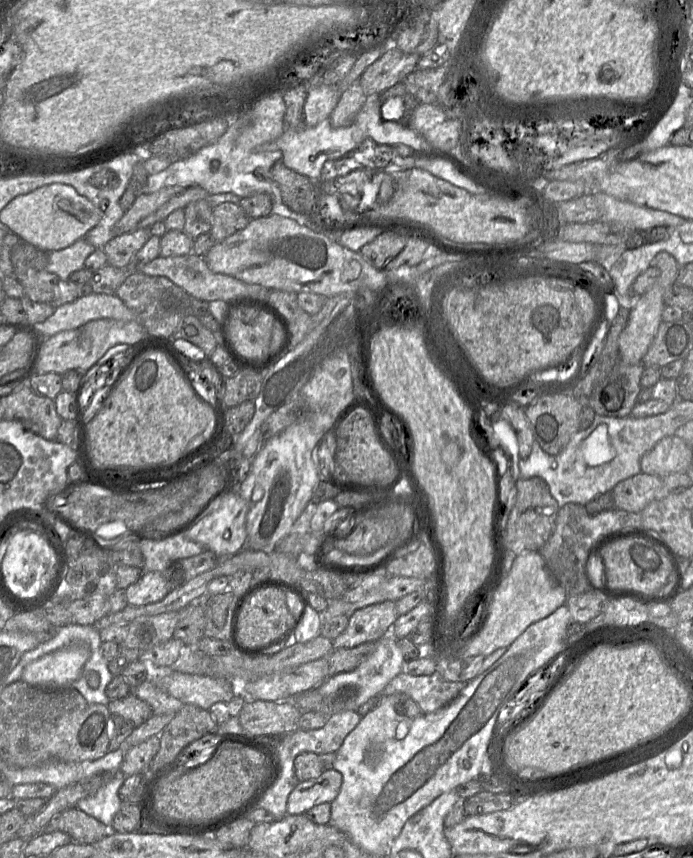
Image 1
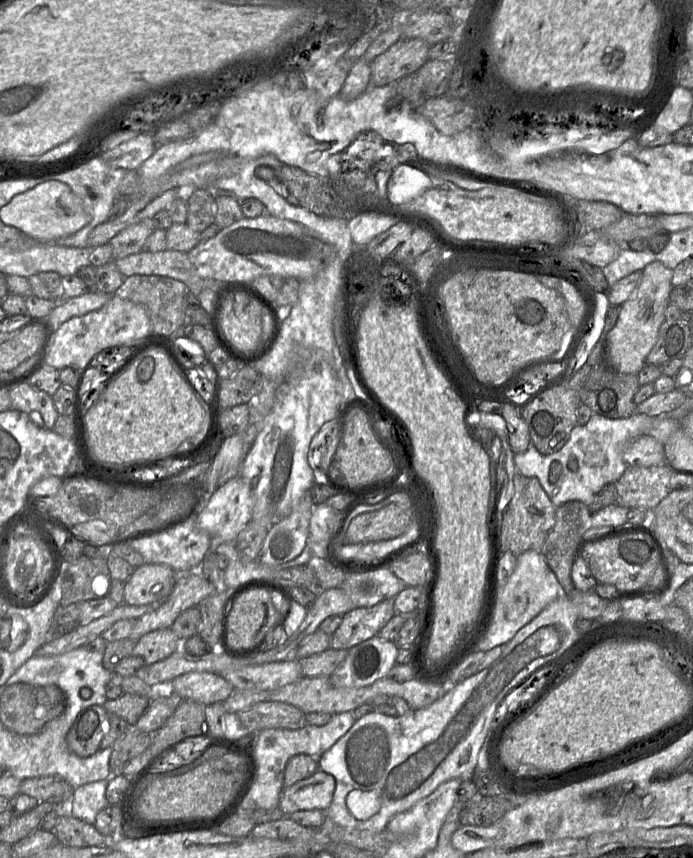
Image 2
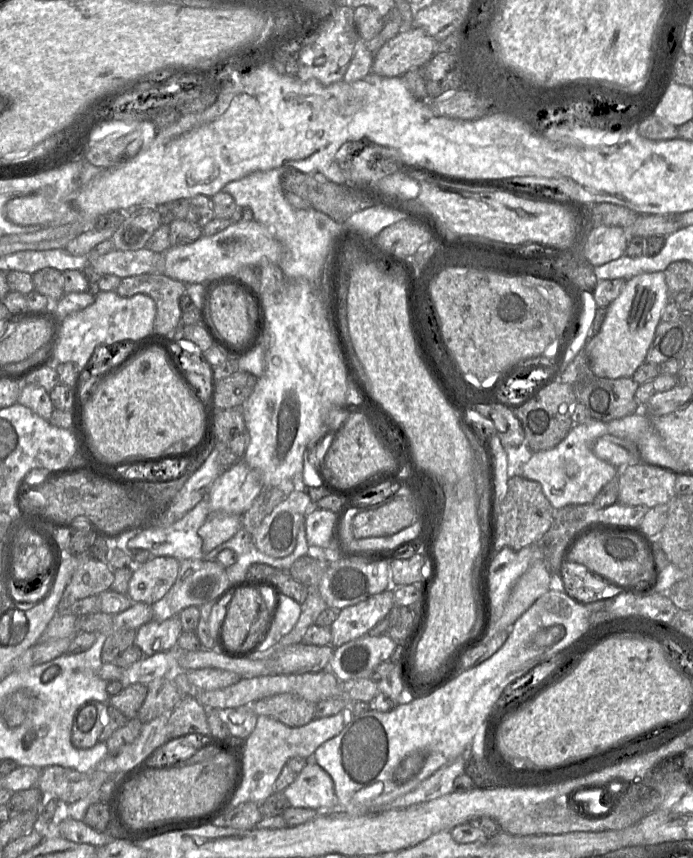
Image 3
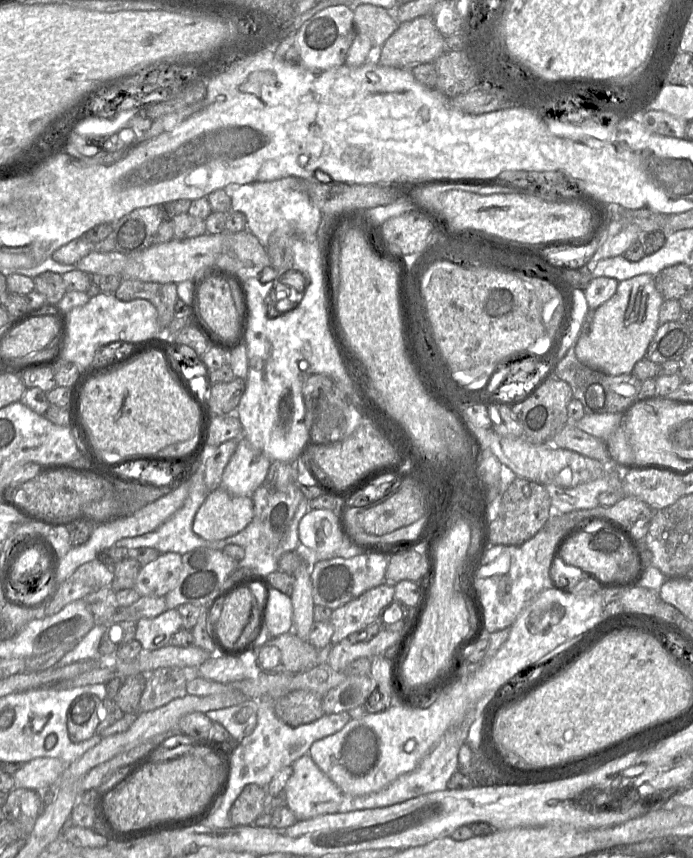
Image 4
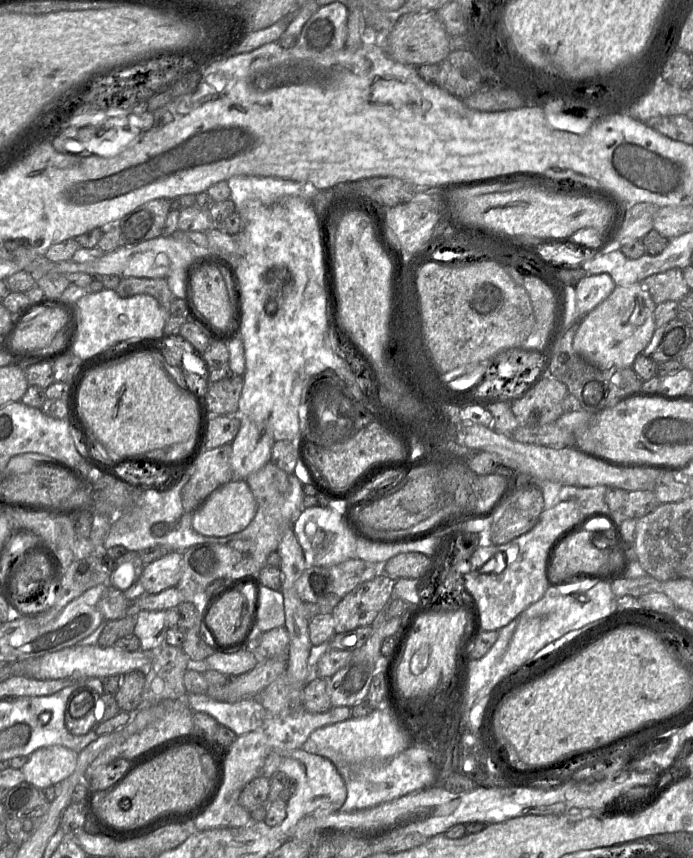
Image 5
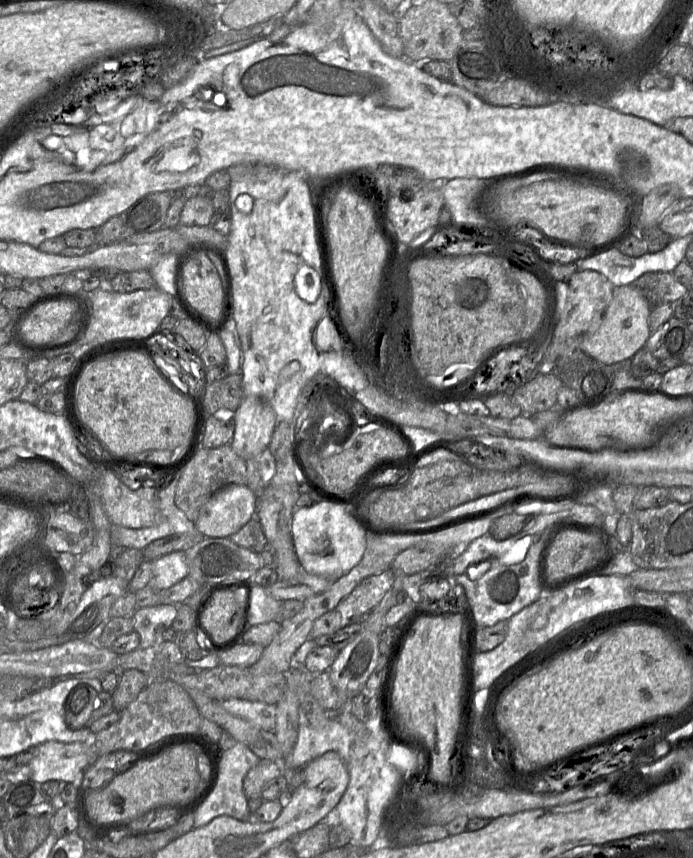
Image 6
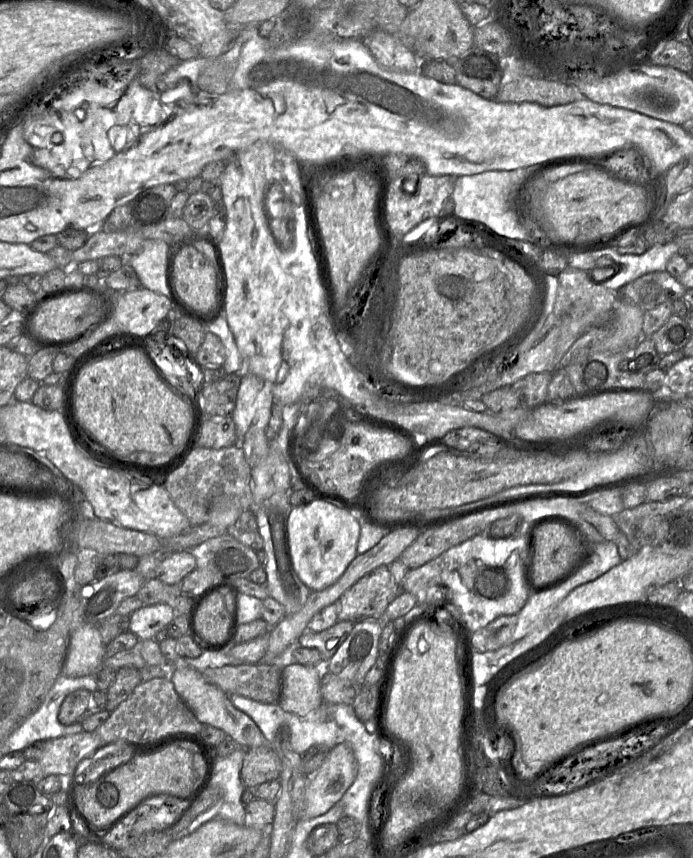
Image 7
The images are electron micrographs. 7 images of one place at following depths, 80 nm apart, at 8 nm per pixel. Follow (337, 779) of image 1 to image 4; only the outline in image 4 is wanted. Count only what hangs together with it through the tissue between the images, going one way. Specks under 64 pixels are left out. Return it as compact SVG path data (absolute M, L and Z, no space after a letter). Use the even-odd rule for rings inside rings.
M309 754L292 763L293 773L284 790L287 807L298 821L338 812L343 793Z

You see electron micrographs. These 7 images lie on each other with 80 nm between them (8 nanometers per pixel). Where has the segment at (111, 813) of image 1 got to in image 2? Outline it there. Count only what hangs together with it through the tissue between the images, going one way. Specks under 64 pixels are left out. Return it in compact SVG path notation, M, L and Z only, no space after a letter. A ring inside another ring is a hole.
M100 780L74 788L71 800L64 803L65 814L93 824L99 811L109 804L106 798L108 780Z

